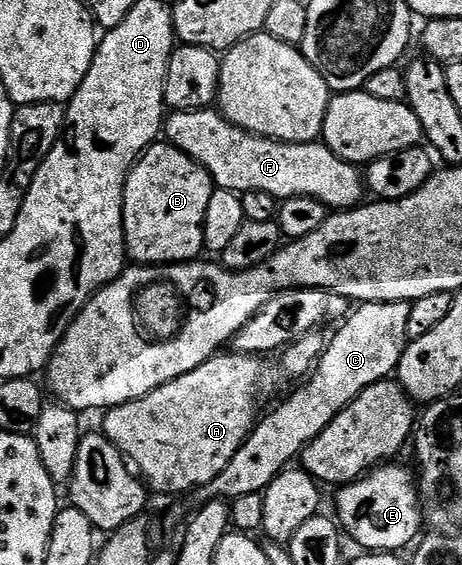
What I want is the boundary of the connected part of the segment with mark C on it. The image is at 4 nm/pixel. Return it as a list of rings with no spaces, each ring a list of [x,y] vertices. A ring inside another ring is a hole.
[[[375,302],[358,303],[341,321],[337,332],[328,337],[324,352],[317,366],[304,381],[298,392],[293,392],[270,416],[262,415],[253,425],[253,431],[239,446],[235,458],[227,462],[227,470],[200,489],[202,501],[223,499],[228,502],[243,498],[243,494],[264,493],[265,487],[300,457],[301,451],[367,386],[390,379],[397,371],[397,364],[405,353],[410,338],[407,322],[411,315],[411,303]]]

